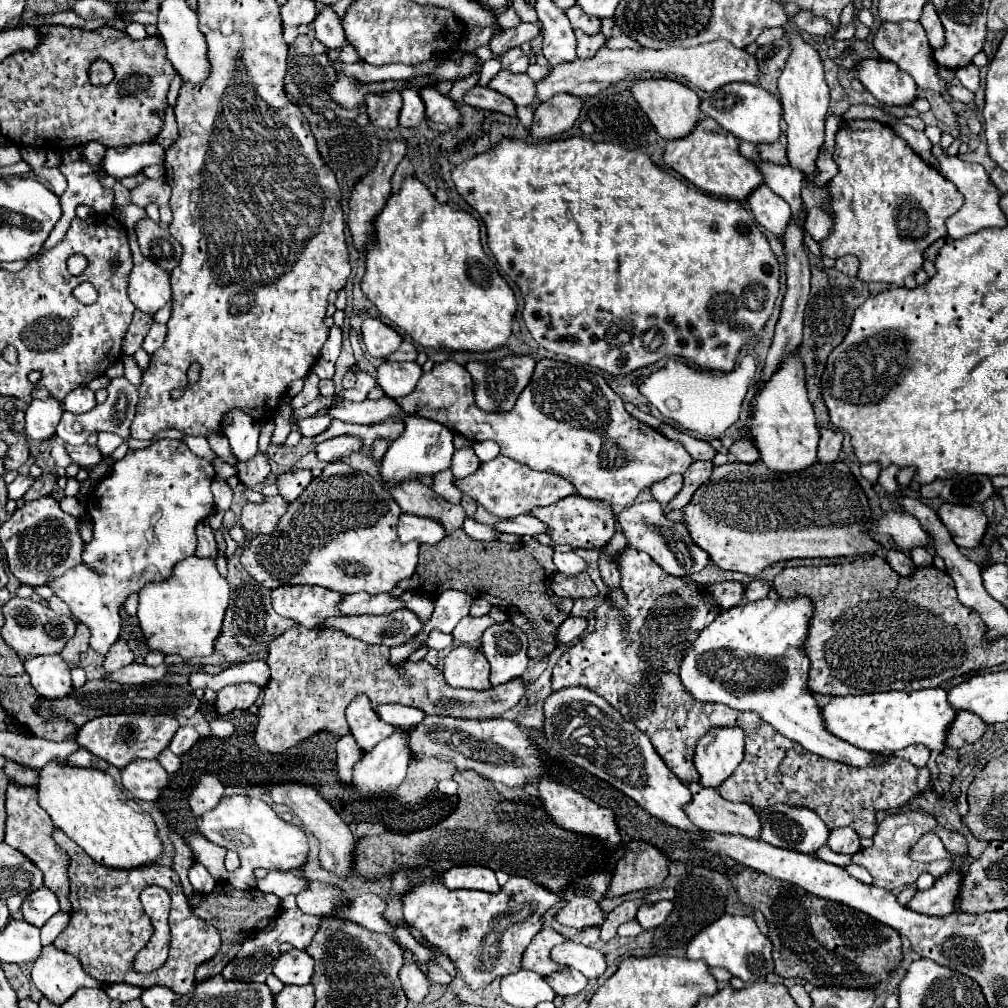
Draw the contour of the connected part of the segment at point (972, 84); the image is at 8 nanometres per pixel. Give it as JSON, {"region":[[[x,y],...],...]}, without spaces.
{"region":[[[968,64],[966,68],[956,70],[956,78],[972,92],[976,92],[980,88],[980,68],[976,64]]]}

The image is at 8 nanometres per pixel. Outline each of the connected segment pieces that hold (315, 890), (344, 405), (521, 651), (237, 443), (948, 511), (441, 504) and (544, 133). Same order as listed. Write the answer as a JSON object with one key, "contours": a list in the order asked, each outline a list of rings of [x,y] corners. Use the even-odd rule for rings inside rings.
{"contours":[[[[300,868],[296,870],[288,870],[290,874],[294,874],[296,878],[306,880],[306,888],[300,890],[296,894],[296,904],[302,912],[306,914],[318,914],[318,916],[328,916],[336,904],[348,900],[344,890],[334,886],[334,884],[326,884],[326,882],[316,882],[316,880],[308,880]]],[[[382,396],[380,400],[364,400],[364,402],[338,402],[328,410],[330,418],[352,422],[352,424],[376,424],[392,416],[402,416],[402,410],[396,406],[396,402],[388,396]]],[[[512,622],[494,624],[482,634],[482,652],[490,662],[492,686],[520,678],[528,666],[528,636]]],[[[228,410],[222,420],[222,432],[230,440],[230,448],[238,460],[250,460],[258,452],[260,422],[244,410]]],[[[944,504],[938,510],[940,520],[948,528],[956,546],[962,548],[978,548],[988,528],[988,520],[980,508]]],[[[404,480],[404,484],[394,484],[388,490],[404,514],[434,518],[444,524],[448,534],[454,532],[456,528],[462,528],[462,522],[466,518],[464,508],[460,504],[452,504],[444,500],[428,486],[416,480]]],[[[556,94],[548,102],[538,104],[534,110],[534,122],[530,134],[534,140],[546,140],[558,136],[574,126],[582,108],[582,98],[570,94]]]]}

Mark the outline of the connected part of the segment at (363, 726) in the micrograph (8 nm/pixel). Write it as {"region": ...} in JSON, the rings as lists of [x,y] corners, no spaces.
{"region":[[[358,695],[356,700],[352,700],[352,704],[348,704],[346,718],[350,724],[350,732],[362,752],[370,752],[380,740],[392,736],[398,730],[396,726],[378,718],[366,695]]]}

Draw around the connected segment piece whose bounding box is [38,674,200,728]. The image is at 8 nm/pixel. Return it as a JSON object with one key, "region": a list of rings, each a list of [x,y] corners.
{"region":[[[166,676],[160,682],[150,684],[118,684],[112,680],[92,680],[86,682],[82,688],[74,690],[72,696],[64,696],[64,700],[40,700],[38,716],[46,722],[54,718],[66,718],[76,728],[82,728],[88,720],[102,716],[102,714],[170,714],[170,716],[192,716],[200,706],[200,700],[194,696],[194,690],[188,686],[188,678],[184,676]]]}

